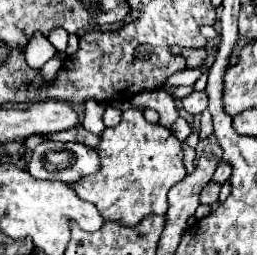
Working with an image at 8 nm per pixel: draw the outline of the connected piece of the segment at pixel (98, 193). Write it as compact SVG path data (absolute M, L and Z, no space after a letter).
M137 109L123 111L121 123L101 135L95 151L101 157L101 171L77 181L73 189L83 201L93 203L107 221L137 225L145 215L165 215L169 189L187 175L181 141L163 125L149 123Z

